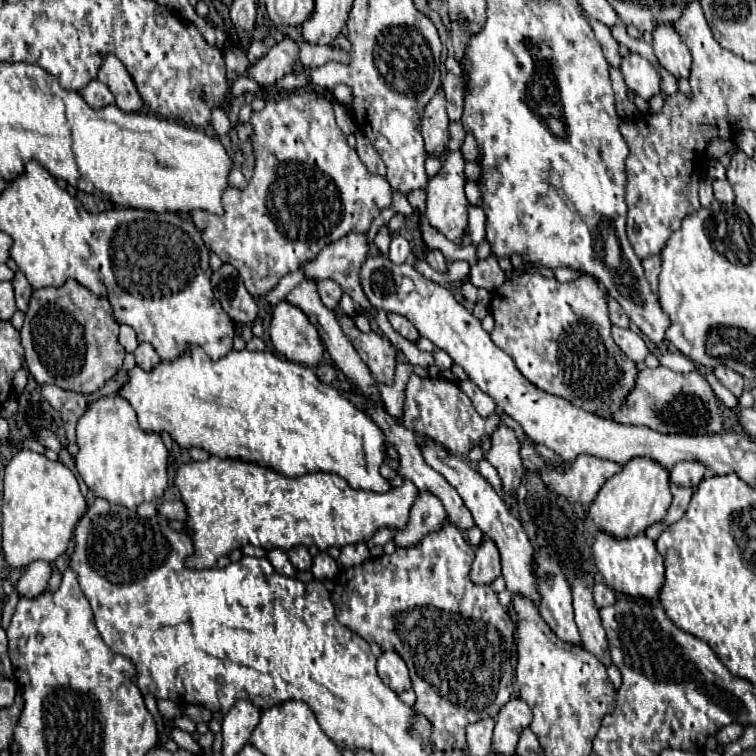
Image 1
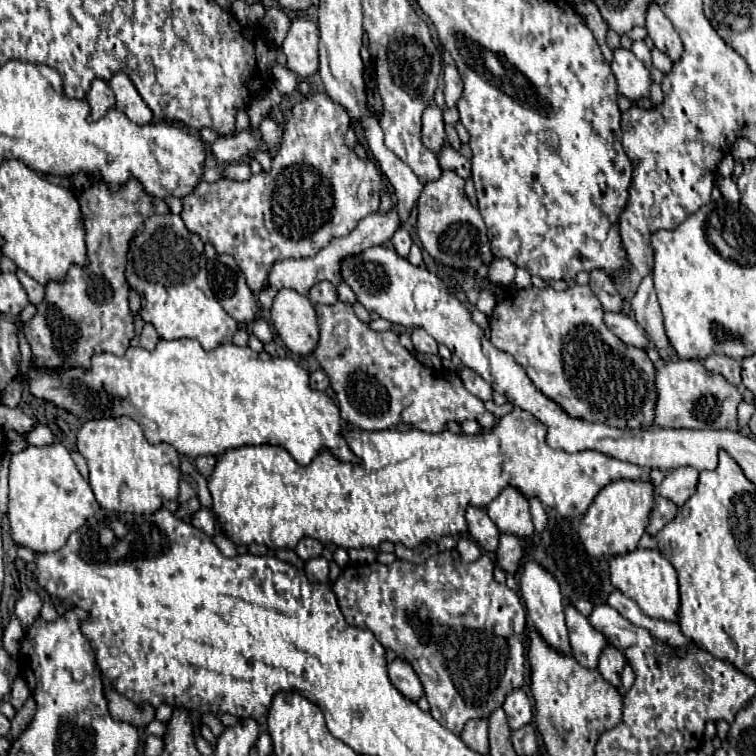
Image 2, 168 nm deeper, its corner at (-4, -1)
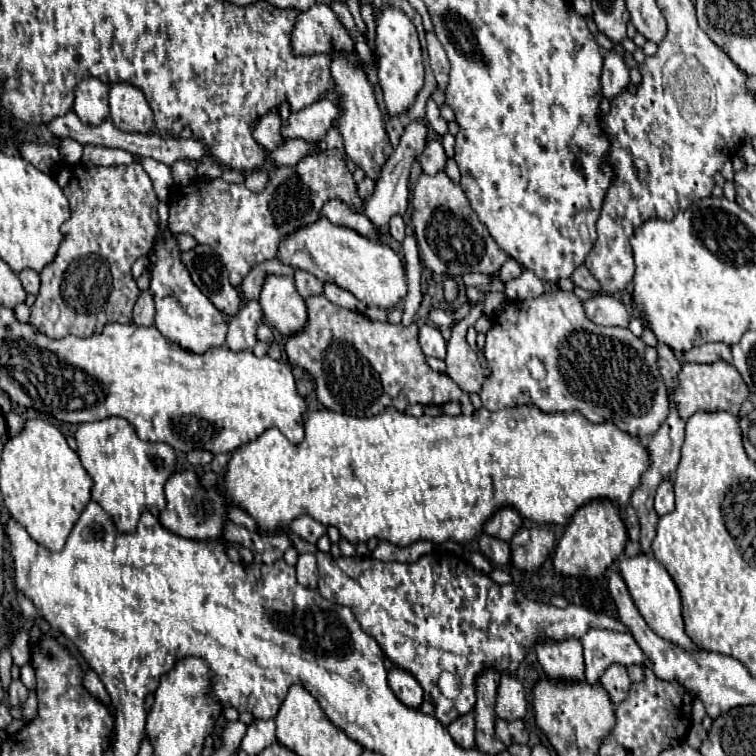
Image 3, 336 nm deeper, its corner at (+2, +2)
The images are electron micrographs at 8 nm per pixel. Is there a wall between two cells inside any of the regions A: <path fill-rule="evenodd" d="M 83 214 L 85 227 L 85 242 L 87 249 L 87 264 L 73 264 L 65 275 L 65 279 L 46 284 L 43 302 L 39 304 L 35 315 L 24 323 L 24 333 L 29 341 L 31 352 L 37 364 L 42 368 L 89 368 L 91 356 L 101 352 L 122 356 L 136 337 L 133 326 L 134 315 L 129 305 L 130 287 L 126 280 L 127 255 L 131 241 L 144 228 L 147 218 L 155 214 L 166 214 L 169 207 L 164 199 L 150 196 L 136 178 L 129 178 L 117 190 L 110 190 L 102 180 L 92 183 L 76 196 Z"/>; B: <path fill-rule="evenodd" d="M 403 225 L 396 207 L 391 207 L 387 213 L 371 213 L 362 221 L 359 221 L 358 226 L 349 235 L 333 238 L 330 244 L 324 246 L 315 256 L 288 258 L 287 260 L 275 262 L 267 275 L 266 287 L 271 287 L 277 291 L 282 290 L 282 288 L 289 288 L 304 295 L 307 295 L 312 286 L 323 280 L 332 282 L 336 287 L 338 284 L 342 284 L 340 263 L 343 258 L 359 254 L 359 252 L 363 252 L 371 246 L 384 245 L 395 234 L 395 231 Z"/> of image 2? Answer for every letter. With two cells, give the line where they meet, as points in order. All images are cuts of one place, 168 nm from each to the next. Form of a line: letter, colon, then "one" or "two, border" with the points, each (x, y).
A: one
B: one

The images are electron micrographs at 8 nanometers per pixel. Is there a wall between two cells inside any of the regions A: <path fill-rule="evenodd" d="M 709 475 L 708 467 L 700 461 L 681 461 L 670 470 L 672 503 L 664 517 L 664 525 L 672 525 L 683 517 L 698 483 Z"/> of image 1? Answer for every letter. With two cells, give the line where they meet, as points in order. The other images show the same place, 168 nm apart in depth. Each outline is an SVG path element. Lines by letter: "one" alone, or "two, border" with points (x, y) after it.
A: two, border (671, 484), (675, 482), (683, 487), (693, 484), (697, 485)

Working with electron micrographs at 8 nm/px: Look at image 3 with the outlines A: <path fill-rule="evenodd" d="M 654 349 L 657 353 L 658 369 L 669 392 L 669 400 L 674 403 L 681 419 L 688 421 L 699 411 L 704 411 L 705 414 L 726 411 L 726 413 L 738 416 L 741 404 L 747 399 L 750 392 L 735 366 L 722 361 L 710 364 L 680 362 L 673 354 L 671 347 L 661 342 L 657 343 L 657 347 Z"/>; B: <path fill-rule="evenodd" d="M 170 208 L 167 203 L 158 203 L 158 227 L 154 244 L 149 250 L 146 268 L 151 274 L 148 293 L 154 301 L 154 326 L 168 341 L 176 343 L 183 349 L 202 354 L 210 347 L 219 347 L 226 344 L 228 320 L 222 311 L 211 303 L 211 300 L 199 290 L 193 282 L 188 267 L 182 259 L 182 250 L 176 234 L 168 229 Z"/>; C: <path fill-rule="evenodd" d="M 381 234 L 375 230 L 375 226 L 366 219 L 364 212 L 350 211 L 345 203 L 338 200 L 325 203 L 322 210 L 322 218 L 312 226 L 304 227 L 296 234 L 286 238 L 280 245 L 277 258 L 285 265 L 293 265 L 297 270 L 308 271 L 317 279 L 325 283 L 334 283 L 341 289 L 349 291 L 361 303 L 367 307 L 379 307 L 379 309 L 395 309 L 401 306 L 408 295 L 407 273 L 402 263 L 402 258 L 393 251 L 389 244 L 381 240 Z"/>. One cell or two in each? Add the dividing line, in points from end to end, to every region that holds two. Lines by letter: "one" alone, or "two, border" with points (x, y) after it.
A: two, border (682, 362), (676, 374), (676, 385), (669, 393)
B: one
C: two, border (322, 216), (326, 216), (337, 224), (354, 228), (362, 234), (373, 235), (379, 238)

